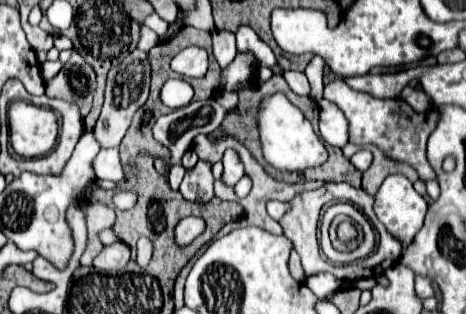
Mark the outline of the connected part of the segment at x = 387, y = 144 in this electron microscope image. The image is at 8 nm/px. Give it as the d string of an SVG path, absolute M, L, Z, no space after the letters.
M334 78L332 82L328 82L324 86L324 98L334 102L346 114L350 122L350 142L380 146L384 154L390 156L392 160L408 162L410 166L414 166L424 182L430 178L436 178L434 170L426 160L426 140L430 132L436 128L436 120L438 120L434 110L426 114L418 114L400 98L394 98L394 100L372 98L370 94L348 88L344 78Z

